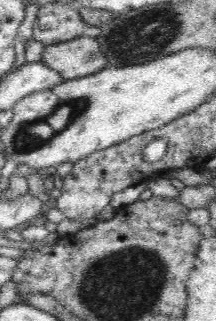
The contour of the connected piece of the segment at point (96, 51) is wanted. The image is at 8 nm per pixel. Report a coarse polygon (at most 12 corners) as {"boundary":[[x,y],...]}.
{"boundary":[[97,38],[45,45],[41,63],[64,80],[107,67]]}

